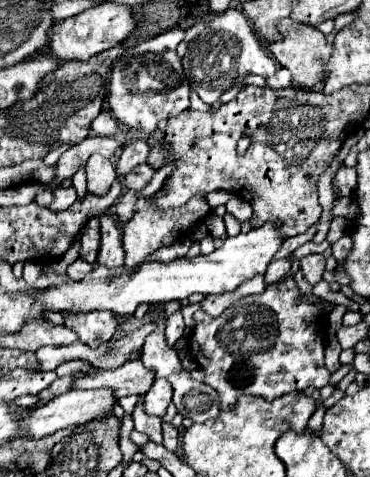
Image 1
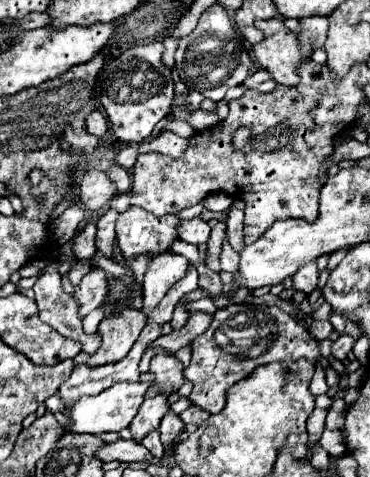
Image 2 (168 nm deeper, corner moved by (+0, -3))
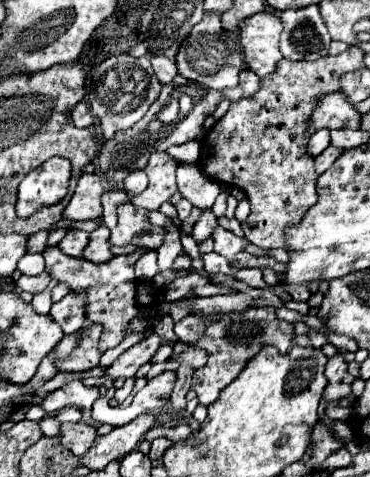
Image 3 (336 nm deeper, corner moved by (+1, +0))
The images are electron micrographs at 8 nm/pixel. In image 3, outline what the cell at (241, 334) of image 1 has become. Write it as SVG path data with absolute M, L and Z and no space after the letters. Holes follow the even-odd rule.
M252 307L246 313L224 313L222 321L212 323L196 345L206 349L208 363L202 369L196 369L192 377L192 389L196 391L198 401L208 407L220 397L220 391L240 375L246 363L260 349L274 345L286 353L294 345L294 325L280 321L274 307Z

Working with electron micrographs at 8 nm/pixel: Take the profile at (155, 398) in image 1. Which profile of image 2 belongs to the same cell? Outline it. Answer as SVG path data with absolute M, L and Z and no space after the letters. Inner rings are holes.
M157 394L153 398L147 398L141 406L139 406L139 412L135 414L133 422L129 424L131 432L133 432L133 438L137 442L141 442L141 438L145 434L149 434L151 430L159 428L159 422L161 418L169 412L169 404L167 404L167 396L165 394Z

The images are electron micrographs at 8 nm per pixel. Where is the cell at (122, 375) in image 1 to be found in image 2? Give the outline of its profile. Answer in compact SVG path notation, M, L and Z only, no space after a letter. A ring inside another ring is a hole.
M165 354L151 358L149 372L155 376L155 380L153 380L153 388L147 390L147 398L155 396L157 392L171 394L171 392L179 390L179 386L185 380L181 362L177 362L173 356L165 356Z

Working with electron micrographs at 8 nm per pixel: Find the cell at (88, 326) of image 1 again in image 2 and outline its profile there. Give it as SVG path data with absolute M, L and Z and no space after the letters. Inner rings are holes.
M53 262L43 268L43 274L33 286L33 292L39 308L39 318L43 322L47 322L59 334L79 340L83 344L83 352L87 354L93 354L99 348L99 334L85 334L75 296L63 290L59 268L55 268Z

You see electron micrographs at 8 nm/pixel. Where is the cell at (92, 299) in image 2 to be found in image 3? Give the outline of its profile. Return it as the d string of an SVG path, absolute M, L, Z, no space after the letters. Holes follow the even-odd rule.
M76 293L66 295L62 301L54 303L50 309L50 317L62 327L64 335L76 333L82 329L86 315L84 315L84 299Z

